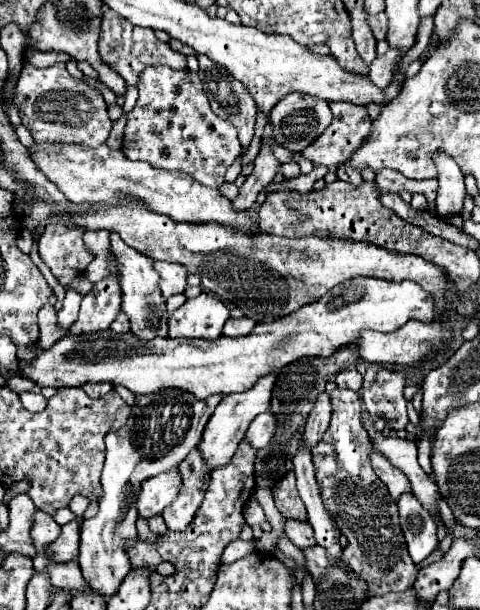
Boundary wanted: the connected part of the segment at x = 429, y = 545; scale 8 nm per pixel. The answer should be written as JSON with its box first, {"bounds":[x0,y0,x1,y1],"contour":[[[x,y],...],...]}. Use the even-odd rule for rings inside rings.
{"bounds":[397,494,437,564],"contour":[[[403,494],[397,502],[401,528],[407,540],[409,554],[415,564],[423,562],[437,546],[437,524],[429,512],[417,502],[415,494]]]}

